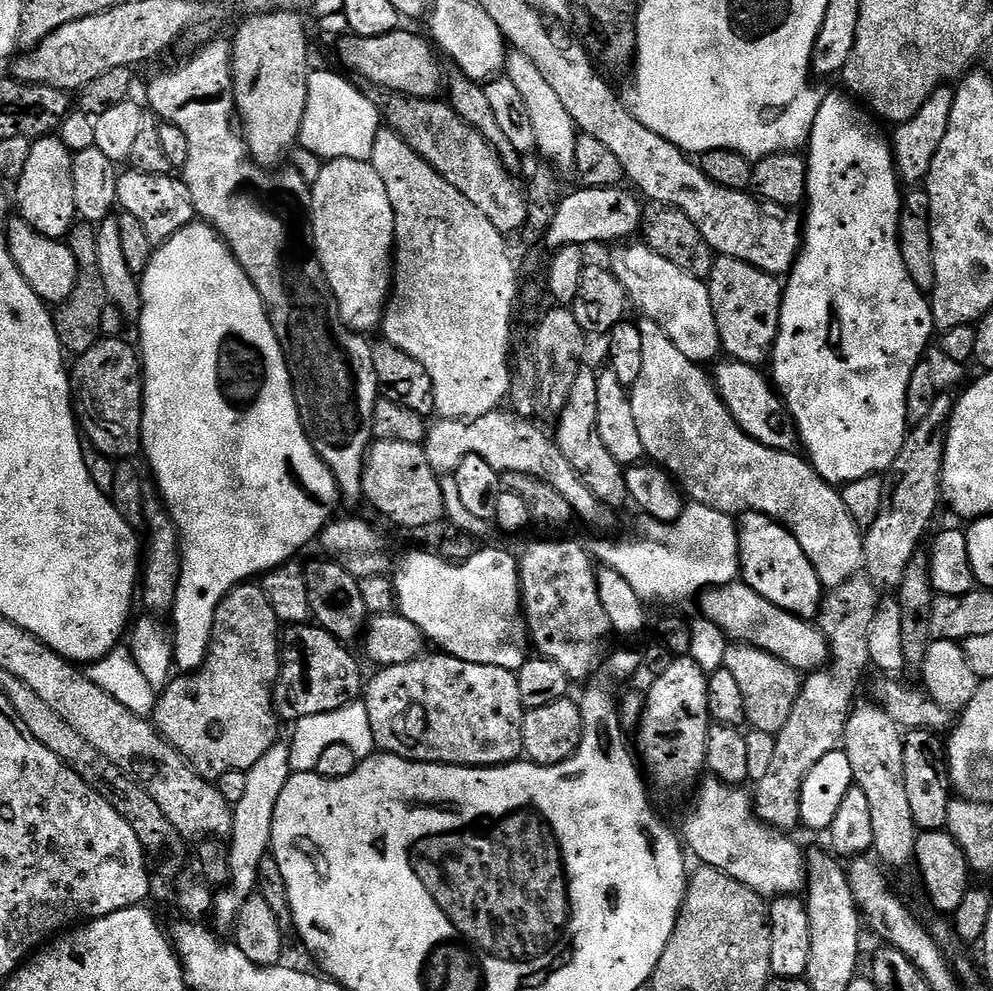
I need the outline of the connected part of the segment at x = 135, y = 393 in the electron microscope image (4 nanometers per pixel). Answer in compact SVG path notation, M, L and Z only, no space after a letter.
M101 338L94 346L90 346L90 350L75 357L76 369L73 367L70 372L72 407L78 417L79 431L86 437L87 443L92 443L104 456L132 458L132 455L135 452L137 455L142 448L140 423L144 417L144 377L141 357L133 345L132 348L124 340Z

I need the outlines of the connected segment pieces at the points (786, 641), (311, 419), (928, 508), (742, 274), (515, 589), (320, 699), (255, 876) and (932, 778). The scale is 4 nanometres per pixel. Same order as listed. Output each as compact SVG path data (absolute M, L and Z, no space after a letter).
M733 582L709 588L699 600L703 619L717 624L729 641L766 650L801 674L819 670L829 661L828 638L820 627L811 619L774 606L774 602L762 598L749 584Z
M227 39L206 45L181 68L154 77L148 84L148 100L153 110L161 116L161 121L178 126L187 134L190 154L182 169L182 179L192 196L195 215L219 232L220 239L232 251L244 273L252 279L268 309L268 319L272 321L276 337L286 353L296 404L300 407L307 431L313 437L320 436L320 440L315 441L316 452L334 474L337 489L343 495L345 492L348 496L359 497L364 490L364 457L368 455L374 440L372 419L376 401L381 395L380 383L372 361L373 345L367 344L363 335L347 328L336 311L336 302L328 290L328 281L324 279L324 270L312 245L309 225L300 224L300 216L296 212L289 216L276 213L283 204L294 203L299 192L307 193L310 184L295 170L274 172L278 170L269 170L250 159L244 137L234 123L232 49Z
M937 395L934 406L930 406L930 414L926 414L926 418L922 418L922 422L915 425L902 442L898 458L894 458L886 473L886 491L878 518L864 536L866 572L868 568L870 575L891 586L899 585L901 574L921 547L920 539L936 507L942 504L940 471L944 469L944 433L948 430L954 403L953 397L948 396L951 395Z
M722 256L713 259L706 283L716 315L721 349L733 360L763 365L763 360L765 363L769 359L780 329L781 281L738 258Z
M480 546L471 558L459 562L445 559L435 551L412 552L394 575L394 587L399 615L410 618L425 641L433 640L441 653L475 664L502 666L514 673L529 659L528 626L520 602L520 565L517 557L512 557L506 549Z
M308 622L285 627L282 640L280 677L274 689L276 715L281 721L295 722L314 714L326 714L361 699L360 664L352 657L348 649L351 647Z
M278 742L254 766L247 771L246 791L242 794L242 802L232 809L232 835L227 841L230 858L230 878L227 885L215 893L211 919L216 919L215 927L235 929L238 910L255 893L260 878L260 863L269 855L272 846L272 827L274 826L274 806L278 806L278 794L282 794L282 786L286 786L288 777L293 775L290 766L289 745Z
M925 728L909 731L902 750L902 774L906 774L906 799L910 801L910 811L914 814L917 829L926 832L947 829L946 810L954 799L954 792L948 773L945 741Z

